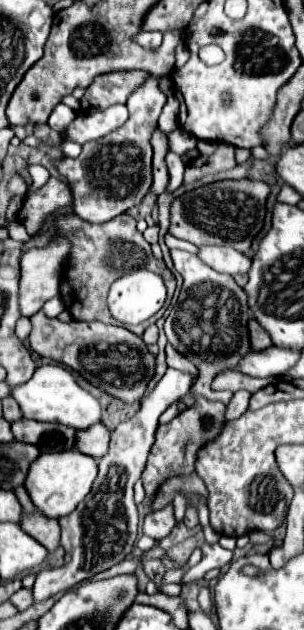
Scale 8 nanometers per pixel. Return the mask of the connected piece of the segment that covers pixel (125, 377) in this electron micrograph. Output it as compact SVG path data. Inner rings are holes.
M38 310L32 318L30 332L30 348L40 356L52 358L68 368L76 370L82 378L86 378L92 386L104 390L106 394L134 404L146 392L148 382L156 372L156 356L148 352L144 340L122 326L110 326L102 322L60 322L56 318L48 318L42 310ZM92 342L92 356L90 356Z

